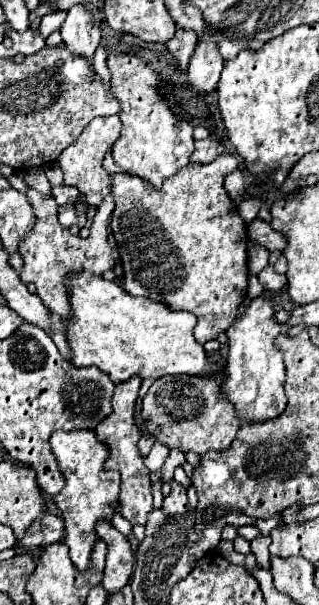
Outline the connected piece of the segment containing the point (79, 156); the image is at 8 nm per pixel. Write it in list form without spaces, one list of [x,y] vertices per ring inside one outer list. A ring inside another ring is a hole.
[[[119,115],[97,117],[83,129],[83,133],[57,159],[63,169],[63,175],[65,175],[65,185],[75,185],[85,195],[85,201],[93,207],[99,207],[103,197],[107,197],[107,193],[111,191],[111,179],[109,179],[109,173],[103,169],[101,161],[103,161],[105,151],[111,149],[113,143],[117,141],[119,129],[121,129]],[[105,189],[107,189],[107,193],[103,193]]]

